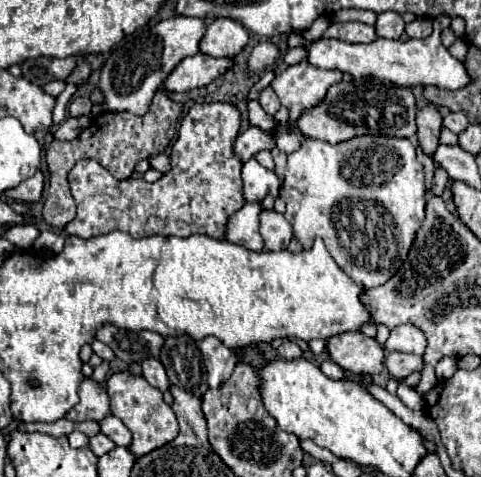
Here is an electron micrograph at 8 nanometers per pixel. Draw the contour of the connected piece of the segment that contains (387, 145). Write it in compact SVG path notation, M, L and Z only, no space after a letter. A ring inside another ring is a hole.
M361 135L335 145L305 137L301 147L287 157L283 197L287 203L285 219L293 225L303 249L311 249L315 237L321 237L335 263L367 289L387 283L399 271L425 219L425 175L415 159L415 145L411 139L387 135Z

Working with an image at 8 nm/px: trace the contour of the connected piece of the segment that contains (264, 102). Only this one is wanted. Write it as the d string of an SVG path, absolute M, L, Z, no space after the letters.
M265 87L265 89L261 91L259 103L261 103L261 107L263 107L263 111L265 111L267 115L277 113L277 109L281 107L281 105L279 105L279 99L277 99L277 95L275 95L275 91L273 91L271 87Z

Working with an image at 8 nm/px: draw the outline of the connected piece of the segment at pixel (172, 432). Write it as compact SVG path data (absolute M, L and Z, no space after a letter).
M119 371L106 381L106 389L109 399L111 399L111 413L115 417L119 417L133 435L129 451L135 457L141 457L157 447L163 447L165 443L169 443L171 439L177 437L179 425L177 425L173 409L163 401L163 393L159 389L151 387L145 381L145 377L133 375L129 371Z

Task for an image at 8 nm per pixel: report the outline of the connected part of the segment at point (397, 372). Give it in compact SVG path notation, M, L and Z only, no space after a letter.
M387 353L385 359L387 371L395 379L403 379L415 371L421 371L425 367L425 361L421 355L407 355L407 353Z

